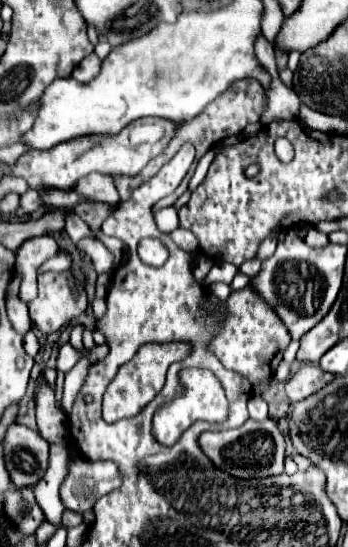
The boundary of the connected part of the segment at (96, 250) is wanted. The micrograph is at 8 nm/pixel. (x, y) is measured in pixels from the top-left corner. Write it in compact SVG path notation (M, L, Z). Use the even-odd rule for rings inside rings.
M97 238L79 240L79 242L77 242L77 248L93 258L93 266L95 266L97 274L103 274L103 272L113 270L115 256L113 256L113 252L111 252L101 240L97 240Z

